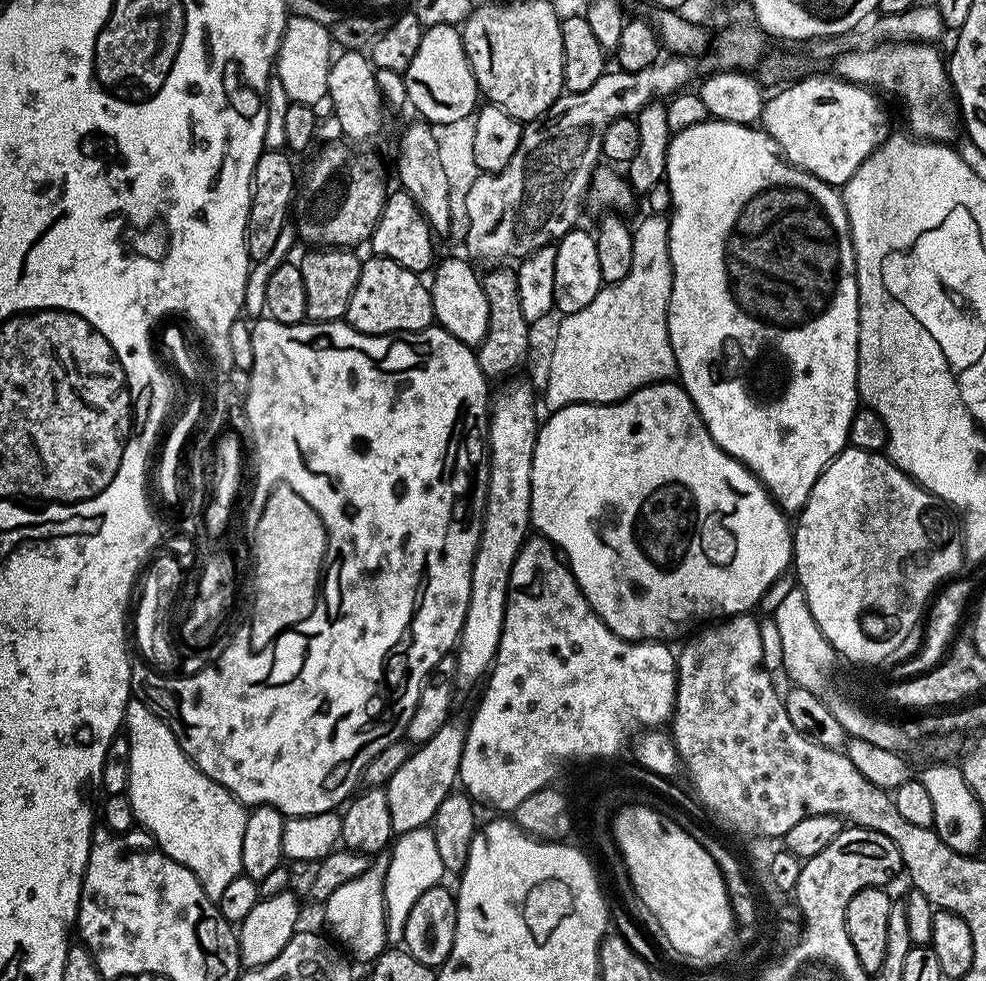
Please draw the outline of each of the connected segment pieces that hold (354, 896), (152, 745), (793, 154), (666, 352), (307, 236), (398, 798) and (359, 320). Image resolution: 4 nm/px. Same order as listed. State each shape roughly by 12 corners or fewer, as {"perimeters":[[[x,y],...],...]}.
{"perimeters":[[[392,853],[325,900],[329,937],[355,962],[388,946],[384,880]],[[129,699],[136,824],[218,902],[245,805]],[[835,74],[767,97],[795,168],[848,183],[890,135],[877,93]],[[669,217],[622,282],[559,321],[549,409],[617,404],[677,375]],[[326,145],[294,201],[308,246],[365,243],[384,209],[379,166]],[[449,719],[409,751],[386,791],[393,833],[431,825],[460,775]],[[369,255],[347,324],[367,336],[433,327],[417,273]]]}

